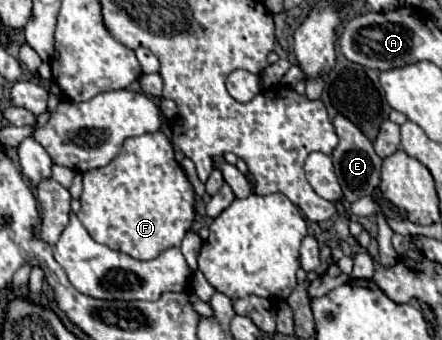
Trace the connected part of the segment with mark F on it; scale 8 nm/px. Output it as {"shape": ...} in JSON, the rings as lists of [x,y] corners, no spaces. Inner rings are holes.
{"shape":[[[153,132],[129,138],[121,152],[103,168],[83,174],[83,194],[79,198],[81,210],[77,218],[93,240],[113,250],[125,252],[135,260],[153,260],[173,246],[181,246],[185,234],[195,220],[195,192],[187,180],[181,164],[173,156],[171,138],[165,132]]]}

